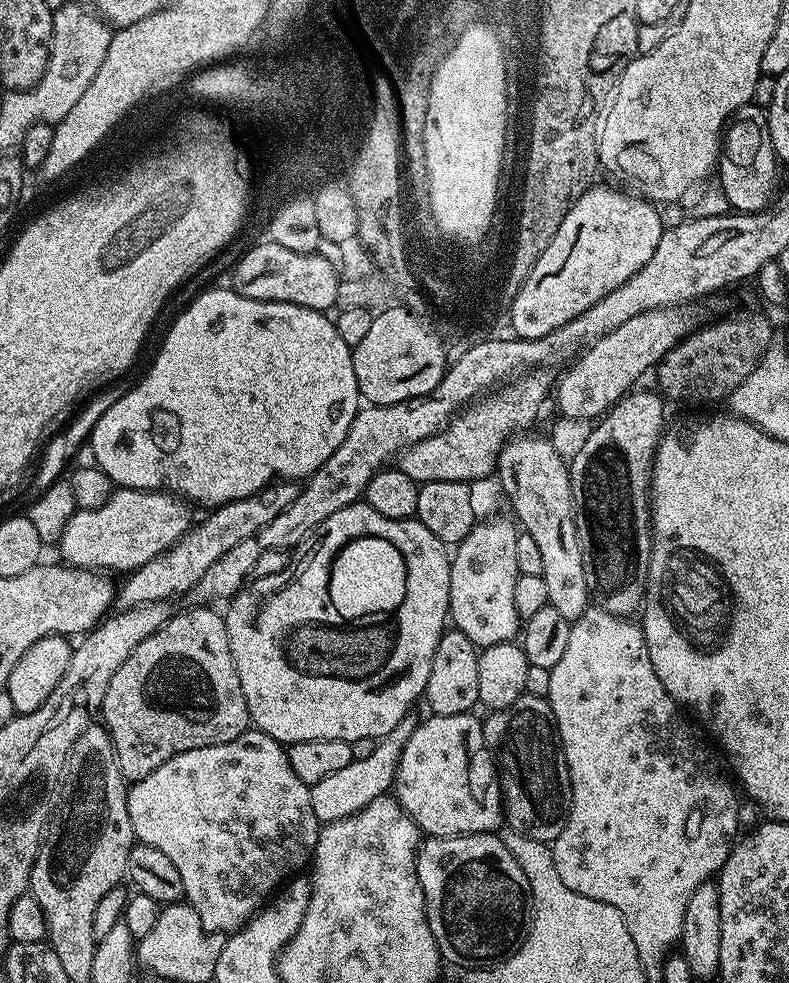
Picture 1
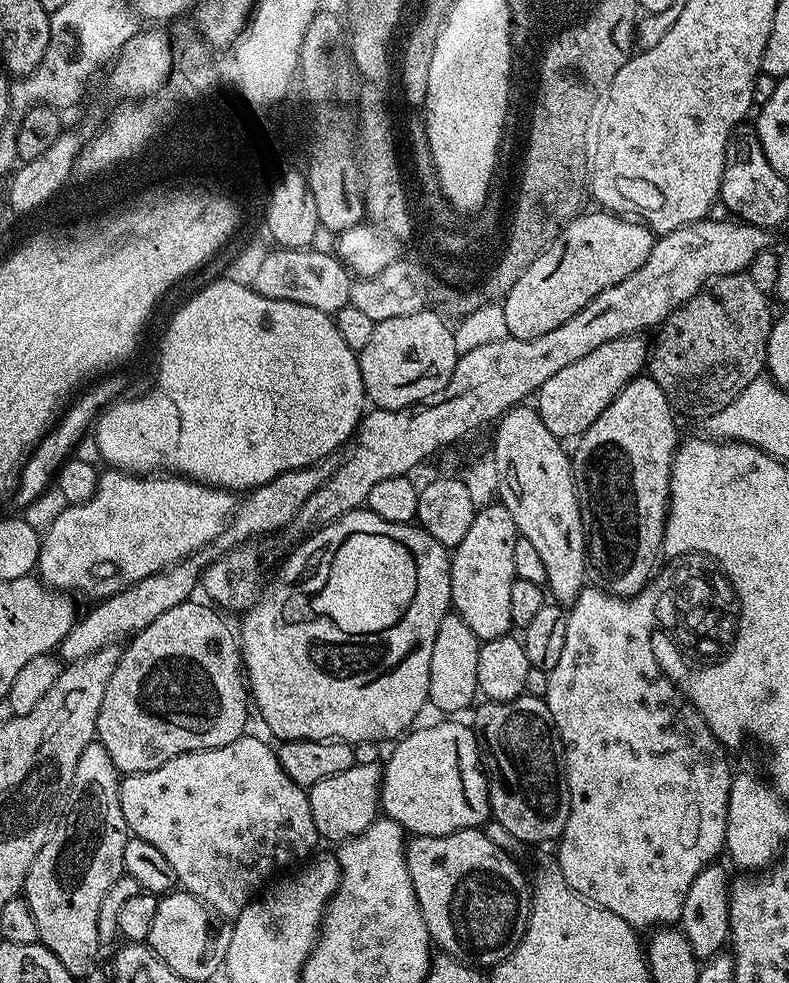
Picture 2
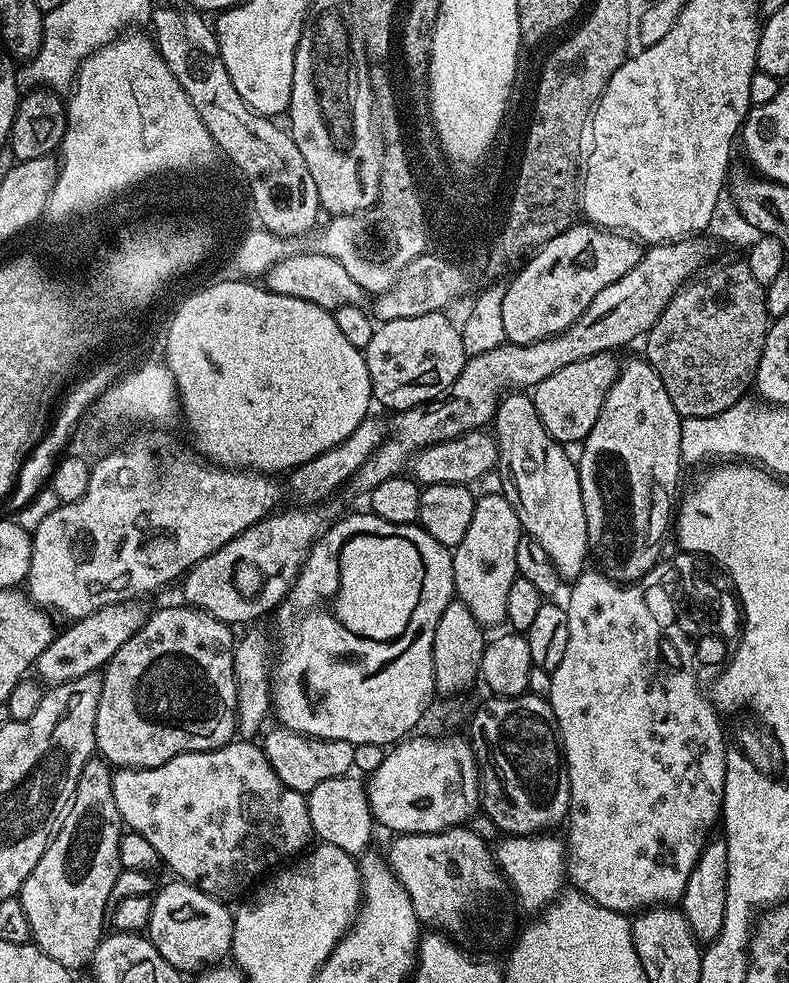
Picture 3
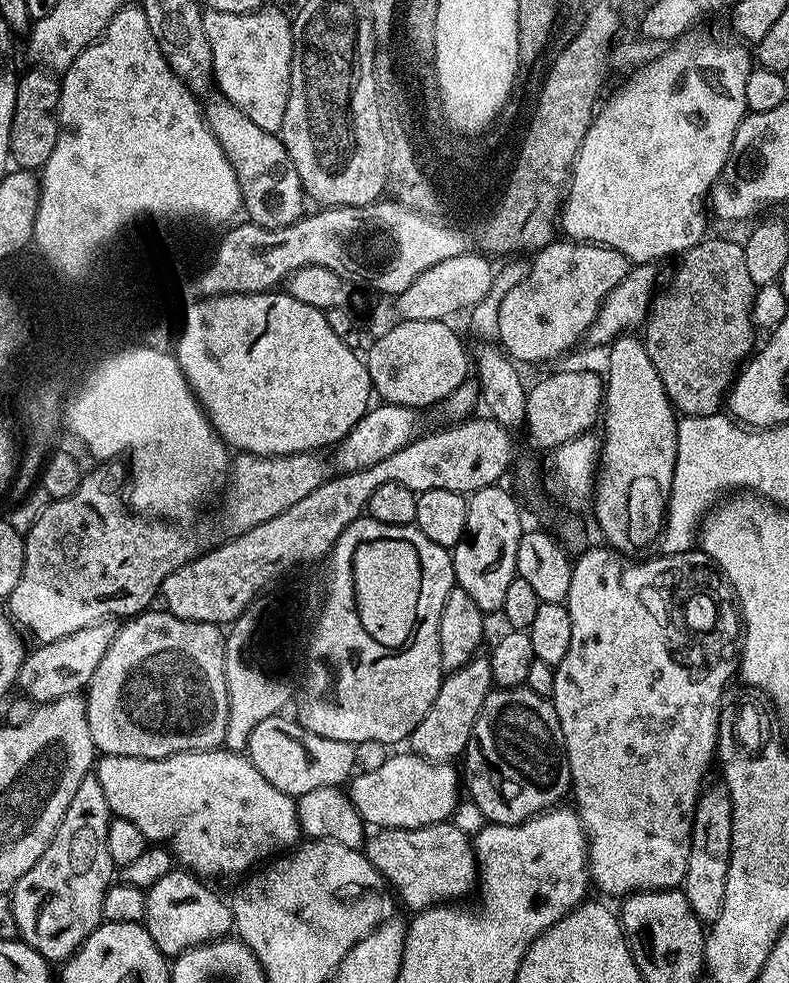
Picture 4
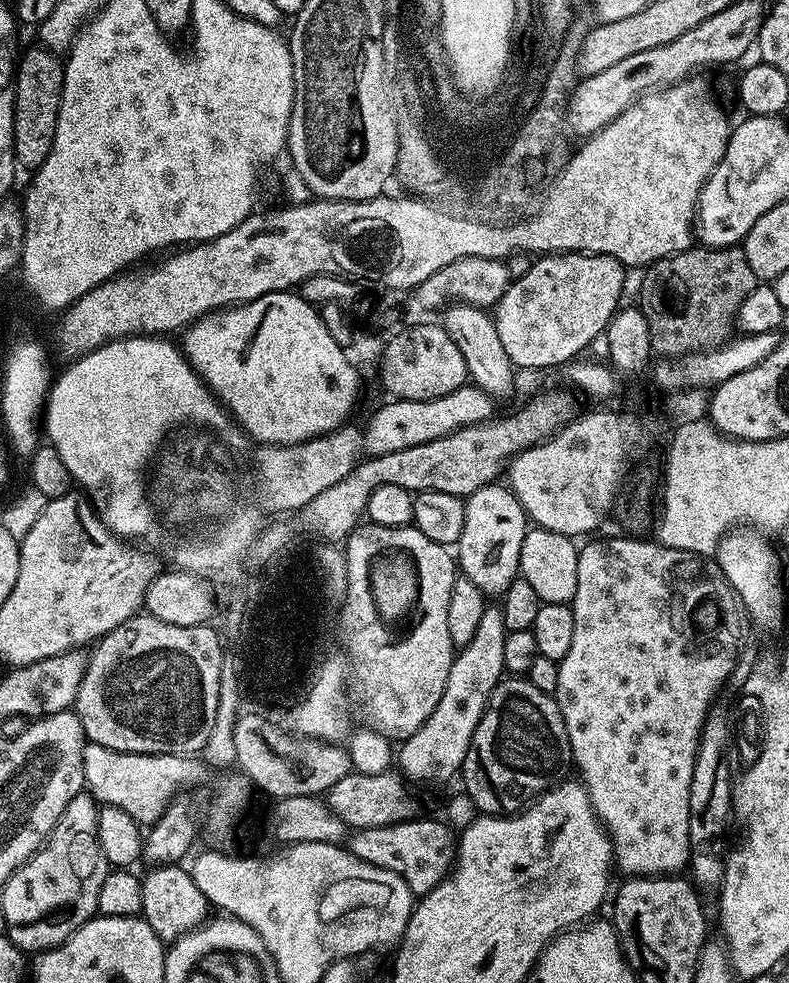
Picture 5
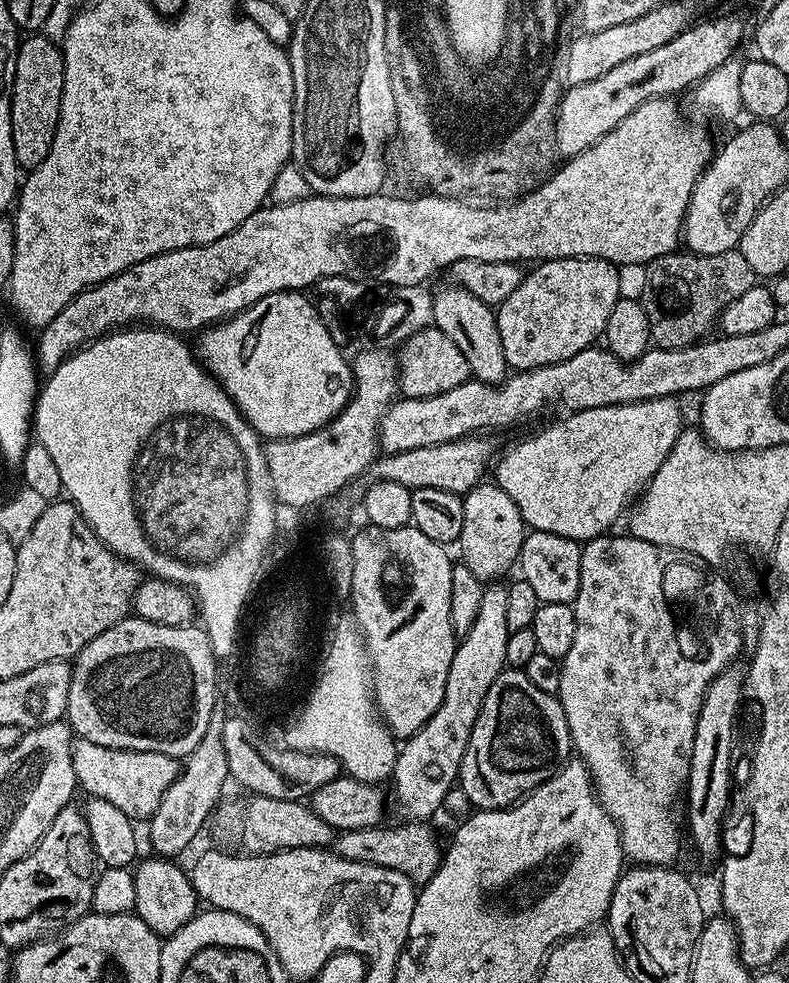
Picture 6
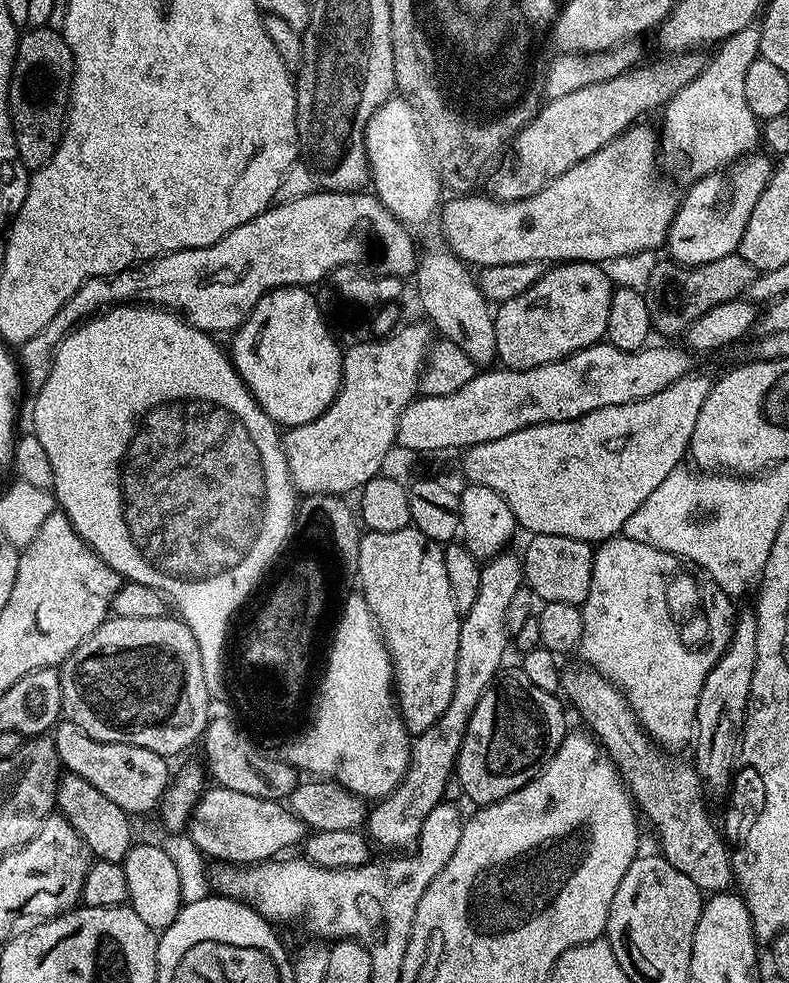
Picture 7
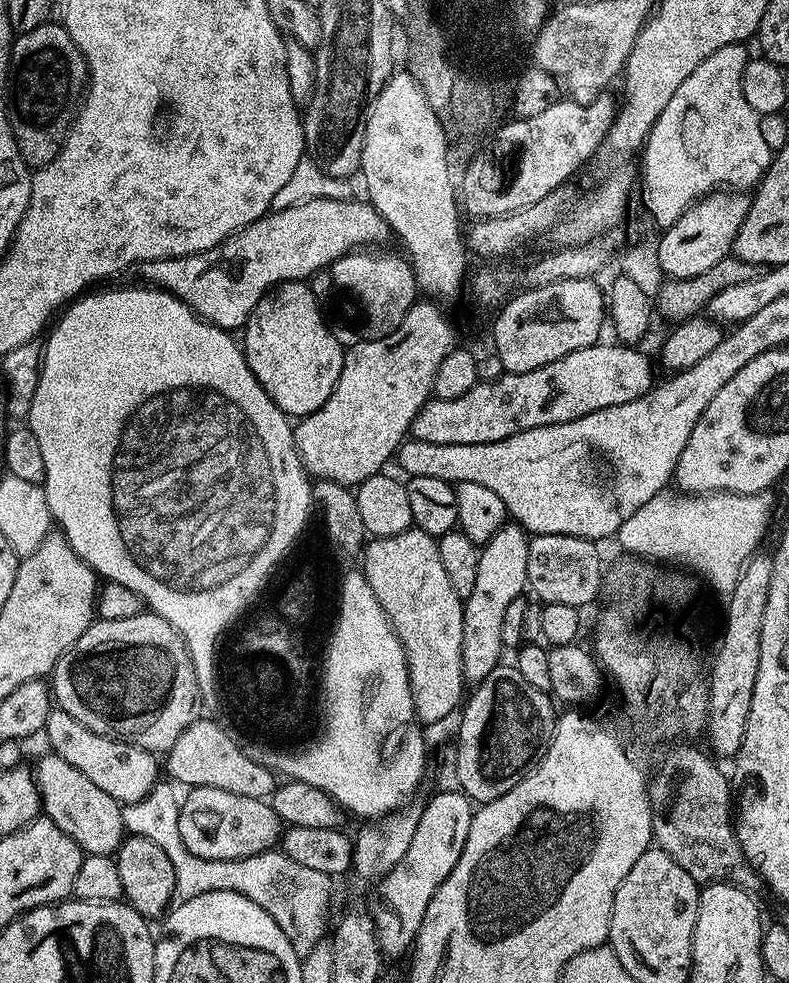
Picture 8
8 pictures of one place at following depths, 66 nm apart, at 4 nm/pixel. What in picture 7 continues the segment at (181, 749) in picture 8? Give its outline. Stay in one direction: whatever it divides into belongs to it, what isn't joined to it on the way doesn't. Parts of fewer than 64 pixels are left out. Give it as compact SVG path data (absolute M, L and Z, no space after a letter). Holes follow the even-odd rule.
M220 716L209 719L208 728L202 737L207 771L211 779L221 788L238 790L242 794L261 796L263 800L279 800L291 796L298 783L297 769L293 768L279 755L267 756L262 749L232 720Z

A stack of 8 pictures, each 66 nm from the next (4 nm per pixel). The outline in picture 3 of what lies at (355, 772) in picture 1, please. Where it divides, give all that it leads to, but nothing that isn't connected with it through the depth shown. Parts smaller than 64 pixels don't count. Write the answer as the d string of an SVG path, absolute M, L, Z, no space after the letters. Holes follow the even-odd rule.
M359 775L326 778L326 782L318 782L318 786L314 786L314 790L310 790L306 795L312 835L317 841L338 846L338 850L353 854L363 853L367 849L364 847L372 840L374 821L368 805L368 789Z

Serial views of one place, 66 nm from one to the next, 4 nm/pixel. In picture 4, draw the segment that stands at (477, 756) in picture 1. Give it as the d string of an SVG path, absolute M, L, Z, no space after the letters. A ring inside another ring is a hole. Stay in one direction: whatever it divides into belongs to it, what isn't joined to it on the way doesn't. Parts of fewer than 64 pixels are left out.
M411 750L397 756L385 755L378 770L353 775L350 781L352 804L365 825L376 830L443 824L462 799L462 776L454 765L452 762L433 762Z

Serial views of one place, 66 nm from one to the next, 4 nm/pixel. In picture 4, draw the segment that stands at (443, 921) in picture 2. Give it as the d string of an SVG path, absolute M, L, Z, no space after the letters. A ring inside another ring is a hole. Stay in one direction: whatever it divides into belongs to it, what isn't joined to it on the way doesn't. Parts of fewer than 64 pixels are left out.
M450 822L425 828L382 828L367 837L362 851L385 881L400 891L411 910L455 901L455 896L466 895L478 880L473 841Z

